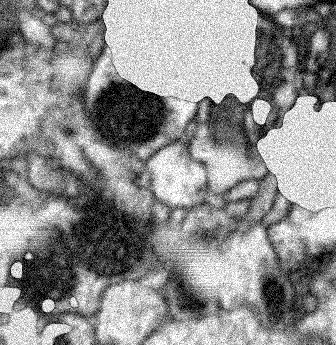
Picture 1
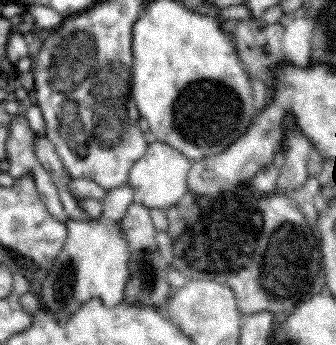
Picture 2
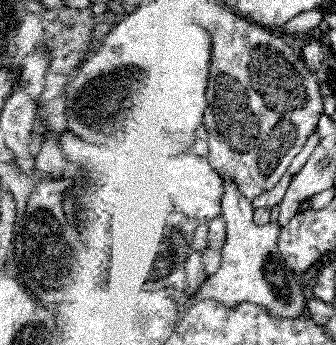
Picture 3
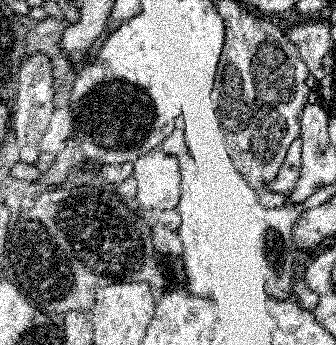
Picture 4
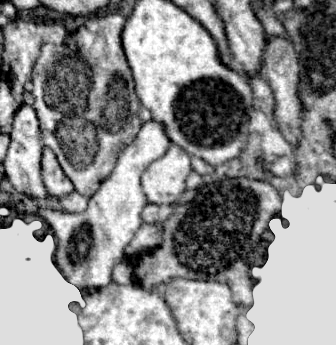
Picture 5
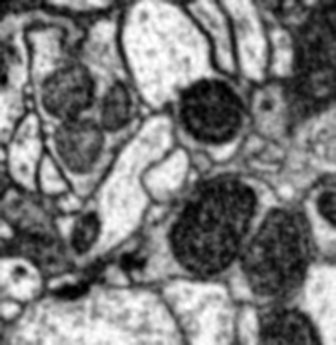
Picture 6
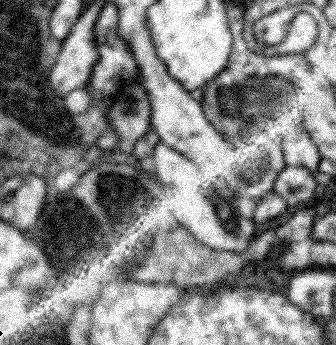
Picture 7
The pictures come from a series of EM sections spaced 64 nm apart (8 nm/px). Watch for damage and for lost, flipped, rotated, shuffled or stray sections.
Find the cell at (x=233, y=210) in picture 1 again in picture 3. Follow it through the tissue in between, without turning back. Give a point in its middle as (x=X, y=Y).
(x=263, y=217)

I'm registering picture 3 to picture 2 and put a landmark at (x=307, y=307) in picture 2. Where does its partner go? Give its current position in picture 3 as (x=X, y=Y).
(x=17, y=296)

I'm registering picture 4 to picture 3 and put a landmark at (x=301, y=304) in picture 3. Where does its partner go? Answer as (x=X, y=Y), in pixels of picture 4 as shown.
(x=292, y=291)

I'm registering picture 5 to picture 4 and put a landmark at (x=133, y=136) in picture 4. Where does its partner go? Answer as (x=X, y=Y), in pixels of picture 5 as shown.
(x=195, y=134)

